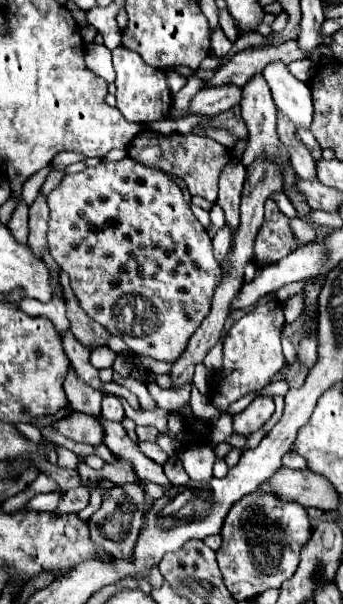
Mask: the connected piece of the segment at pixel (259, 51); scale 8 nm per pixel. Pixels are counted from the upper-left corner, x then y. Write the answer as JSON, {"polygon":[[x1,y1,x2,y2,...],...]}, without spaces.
{"polygon":[[287,40,279,46,261,46,261,48,249,48,243,52,237,52,223,68,217,70,217,74,207,80,207,86,215,84,237,84,245,86,255,74,263,72,263,68,271,62,283,62,291,64,293,60,305,58,303,52,297,46,297,40]]}

